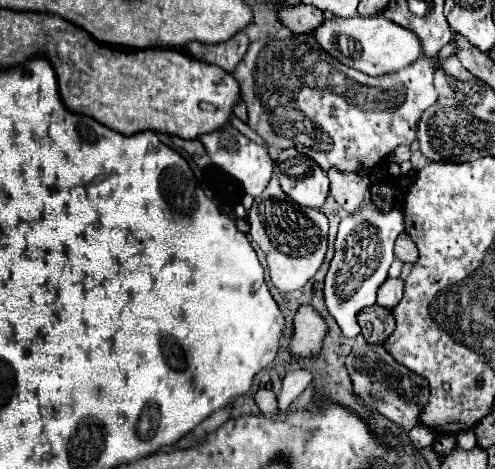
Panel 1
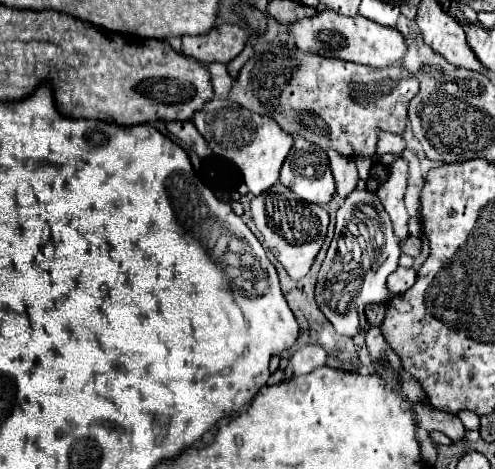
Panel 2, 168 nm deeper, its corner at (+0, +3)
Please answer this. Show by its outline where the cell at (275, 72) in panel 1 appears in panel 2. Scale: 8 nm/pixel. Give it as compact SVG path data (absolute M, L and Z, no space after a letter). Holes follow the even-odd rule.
M275 45L267 53L255 53L245 67L239 71L239 77L233 81L231 91L227 93L229 101L237 101L245 105L245 109L253 109L255 113L265 113L273 117L285 131L301 137L309 137L309 141L321 145L323 149L337 149L347 157L371 157L377 147L379 129L401 135L407 125L407 107L409 99L417 95L419 81L405 69L383 67L373 69L367 65L345 63L339 59L327 59L321 55L301 53L293 45Z

